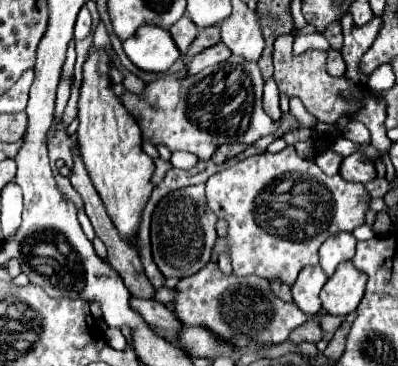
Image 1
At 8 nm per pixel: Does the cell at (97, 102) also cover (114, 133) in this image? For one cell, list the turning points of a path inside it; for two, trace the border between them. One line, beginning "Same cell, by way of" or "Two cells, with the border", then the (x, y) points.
Same cell, by way of (109, 113)

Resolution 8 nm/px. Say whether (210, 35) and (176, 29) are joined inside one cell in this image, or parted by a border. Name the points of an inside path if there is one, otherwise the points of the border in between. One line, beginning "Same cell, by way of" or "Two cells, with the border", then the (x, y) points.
Two cells, with the border (186, 54), (186, 51), (189, 49), (189, 46), (192, 44), (192, 41), (194, 41), (194, 39), (198, 36), (199, 28)

